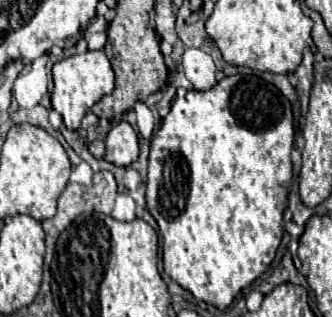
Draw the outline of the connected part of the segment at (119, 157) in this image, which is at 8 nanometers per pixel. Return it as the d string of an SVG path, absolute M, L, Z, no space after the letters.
M122 121L110 129L104 159L118 167L128 167L138 159L138 135L128 121Z

